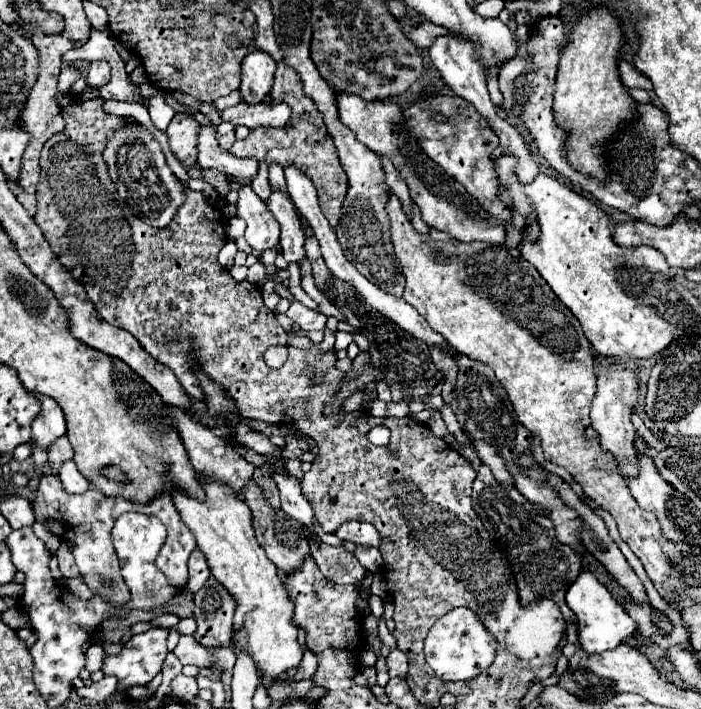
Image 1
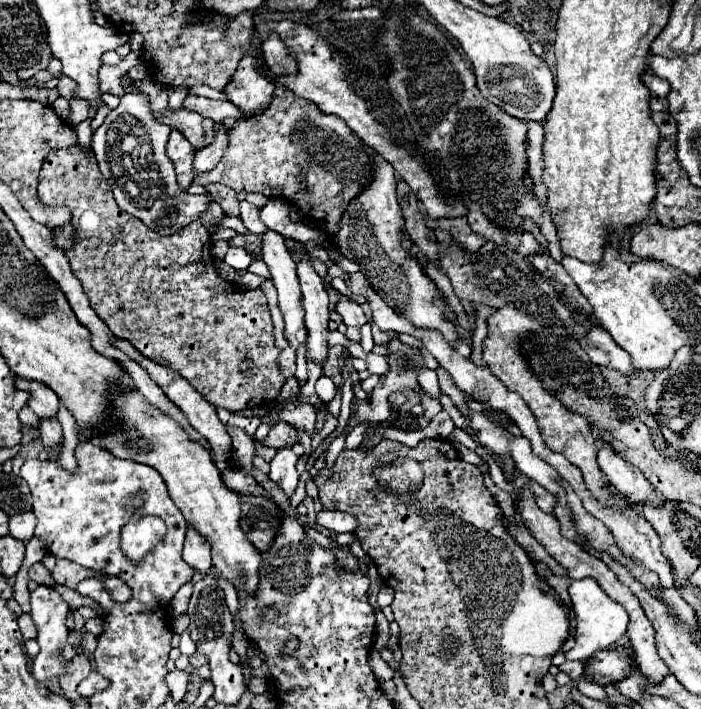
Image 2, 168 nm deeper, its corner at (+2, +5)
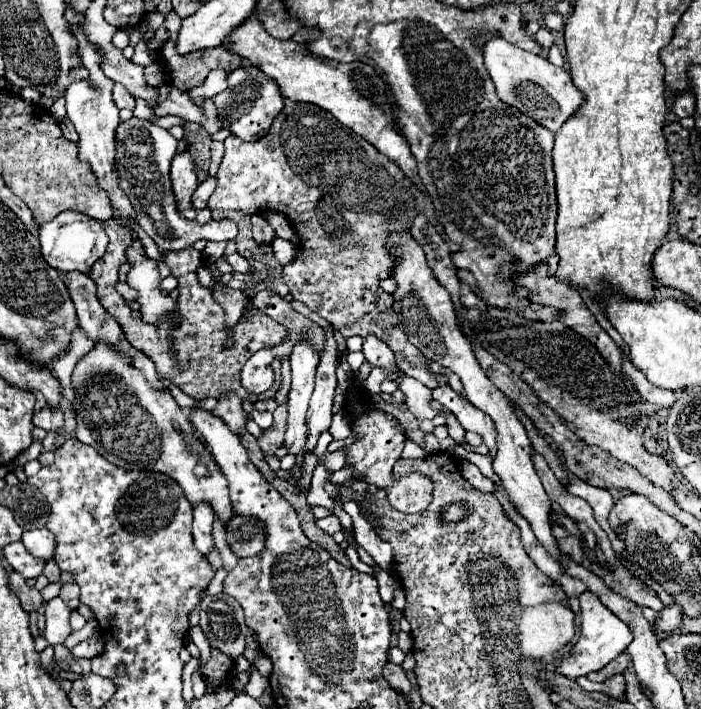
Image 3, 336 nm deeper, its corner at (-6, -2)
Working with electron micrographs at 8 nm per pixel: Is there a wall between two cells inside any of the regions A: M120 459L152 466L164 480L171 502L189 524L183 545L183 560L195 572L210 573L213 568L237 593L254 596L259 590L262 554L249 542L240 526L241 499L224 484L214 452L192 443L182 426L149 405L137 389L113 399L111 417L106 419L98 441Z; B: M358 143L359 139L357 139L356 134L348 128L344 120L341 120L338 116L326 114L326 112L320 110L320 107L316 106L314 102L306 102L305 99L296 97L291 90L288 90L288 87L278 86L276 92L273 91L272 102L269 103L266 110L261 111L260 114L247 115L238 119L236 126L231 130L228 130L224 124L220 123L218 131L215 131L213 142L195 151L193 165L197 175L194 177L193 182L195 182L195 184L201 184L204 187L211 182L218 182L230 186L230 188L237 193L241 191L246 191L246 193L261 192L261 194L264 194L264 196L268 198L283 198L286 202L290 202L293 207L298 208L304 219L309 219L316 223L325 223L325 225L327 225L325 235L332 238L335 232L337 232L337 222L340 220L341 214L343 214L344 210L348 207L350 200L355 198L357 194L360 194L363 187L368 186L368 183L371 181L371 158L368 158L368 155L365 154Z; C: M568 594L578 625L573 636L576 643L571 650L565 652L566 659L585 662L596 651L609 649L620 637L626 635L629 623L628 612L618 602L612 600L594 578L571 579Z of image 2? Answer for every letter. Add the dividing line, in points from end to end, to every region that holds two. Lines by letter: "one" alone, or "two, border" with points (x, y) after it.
A: two, border (189, 527), (192, 527), (207, 541), (210, 547), (212, 567)
B: two, border (229, 130), (228, 143), (220, 159), (212, 169), (197, 173)
C: one

